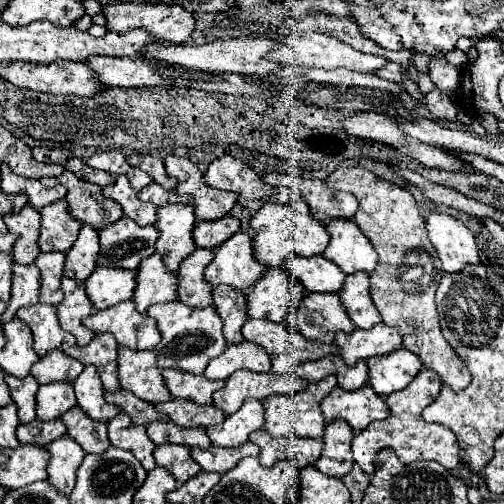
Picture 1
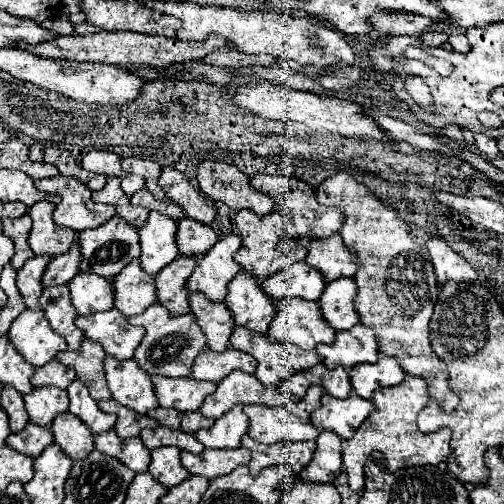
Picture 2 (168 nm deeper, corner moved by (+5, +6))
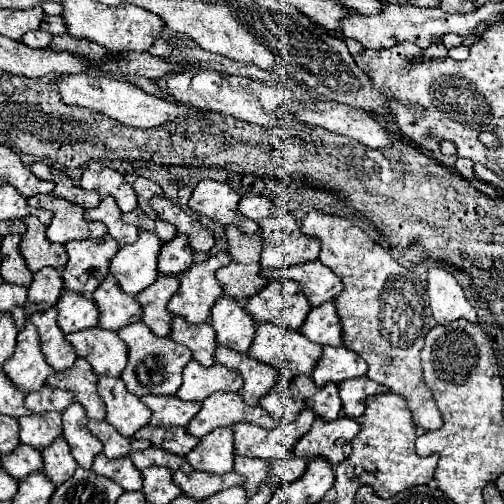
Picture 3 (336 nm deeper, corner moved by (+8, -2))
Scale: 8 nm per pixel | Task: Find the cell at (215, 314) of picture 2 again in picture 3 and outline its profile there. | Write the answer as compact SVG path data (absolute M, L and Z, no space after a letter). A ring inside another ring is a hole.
M182 318L172 320L172 332L170 338L176 340L178 344L186 346L192 352L192 360L200 362L202 366L212 366L214 364L214 348L216 348L216 334L214 328L204 322L204 324L188 324Z

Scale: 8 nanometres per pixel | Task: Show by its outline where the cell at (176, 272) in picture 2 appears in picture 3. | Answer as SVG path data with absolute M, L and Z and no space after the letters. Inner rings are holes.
M158 276L158 280L152 286L148 286L136 296L144 310L142 322L160 338L170 334L172 314L166 310L166 304L176 290L178 290L176 276Z

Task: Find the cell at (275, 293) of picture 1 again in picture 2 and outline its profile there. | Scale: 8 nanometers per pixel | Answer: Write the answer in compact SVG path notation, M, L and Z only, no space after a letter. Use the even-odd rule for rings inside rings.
M241 270L227 288L225 304L233 312L235 324L247 326L255 332L267 332L275 316L275 302L259 288L259 280Z

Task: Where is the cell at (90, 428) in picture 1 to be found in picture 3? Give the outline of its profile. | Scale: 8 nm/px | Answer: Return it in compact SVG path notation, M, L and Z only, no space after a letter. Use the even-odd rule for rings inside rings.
M62 436L52 446L42 450L42 458L44 458L44 470L42 472L48 476L48 480L54 486L64 484L64 480L68 480L74 474L74 470L78 468L74 456L70 454L68 442Z

